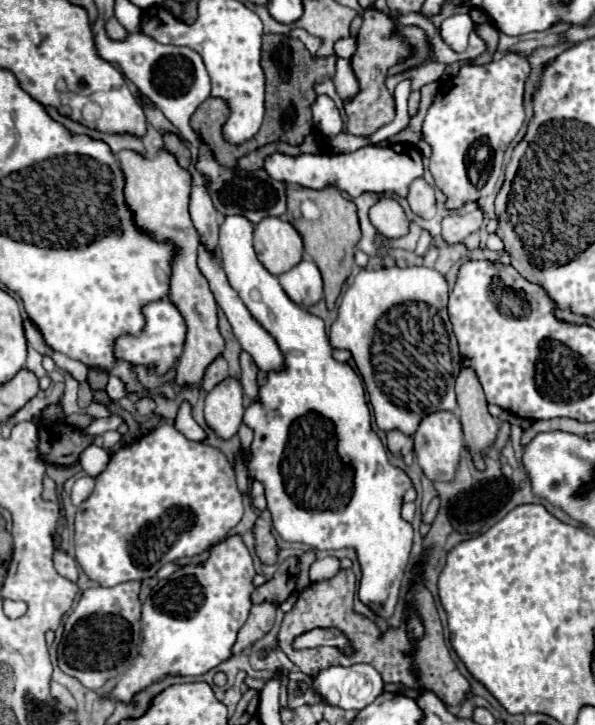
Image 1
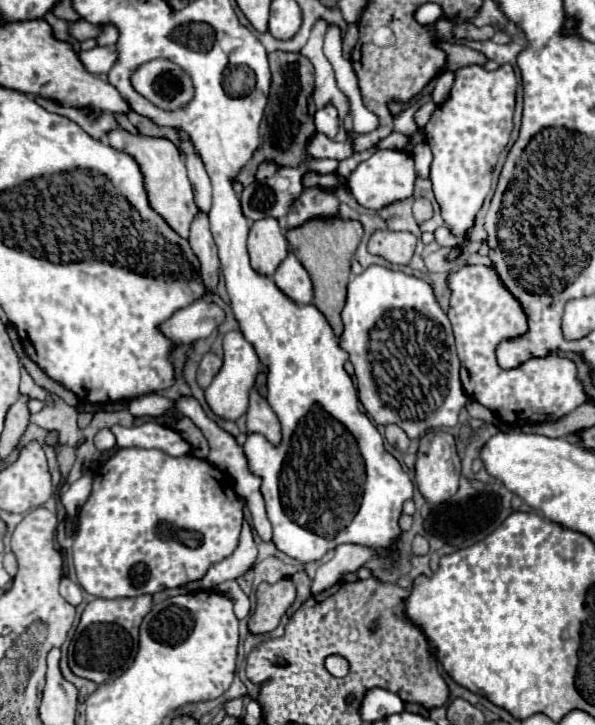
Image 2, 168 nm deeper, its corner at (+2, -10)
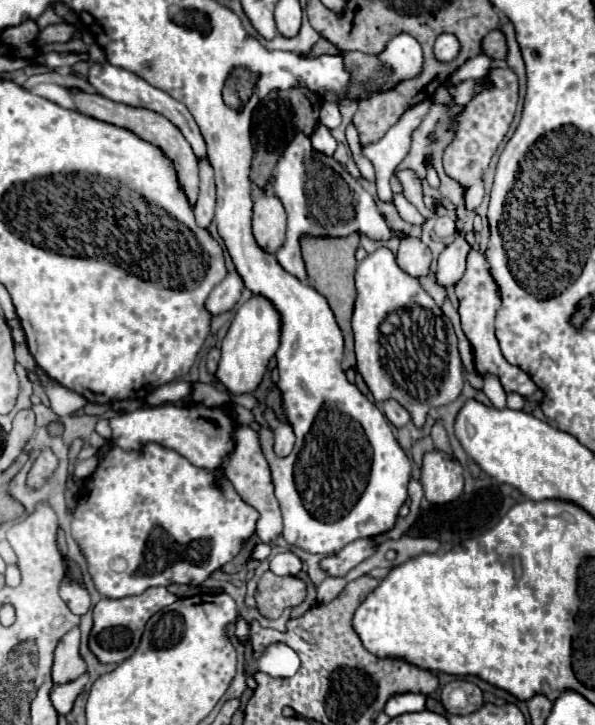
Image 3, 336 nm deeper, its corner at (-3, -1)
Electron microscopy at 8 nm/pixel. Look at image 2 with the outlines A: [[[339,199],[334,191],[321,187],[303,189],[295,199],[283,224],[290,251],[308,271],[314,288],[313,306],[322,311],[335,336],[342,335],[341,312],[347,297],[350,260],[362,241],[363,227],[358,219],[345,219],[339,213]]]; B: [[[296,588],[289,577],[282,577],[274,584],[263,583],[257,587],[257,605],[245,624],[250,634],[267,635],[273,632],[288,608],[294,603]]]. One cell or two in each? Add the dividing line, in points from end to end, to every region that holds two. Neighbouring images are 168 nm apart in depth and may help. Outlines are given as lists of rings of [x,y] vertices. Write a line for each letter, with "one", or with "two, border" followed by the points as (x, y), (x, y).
A: two, border (339, 216), (316, 216), (304, 221), (300, 225), (286, 229)
B: one

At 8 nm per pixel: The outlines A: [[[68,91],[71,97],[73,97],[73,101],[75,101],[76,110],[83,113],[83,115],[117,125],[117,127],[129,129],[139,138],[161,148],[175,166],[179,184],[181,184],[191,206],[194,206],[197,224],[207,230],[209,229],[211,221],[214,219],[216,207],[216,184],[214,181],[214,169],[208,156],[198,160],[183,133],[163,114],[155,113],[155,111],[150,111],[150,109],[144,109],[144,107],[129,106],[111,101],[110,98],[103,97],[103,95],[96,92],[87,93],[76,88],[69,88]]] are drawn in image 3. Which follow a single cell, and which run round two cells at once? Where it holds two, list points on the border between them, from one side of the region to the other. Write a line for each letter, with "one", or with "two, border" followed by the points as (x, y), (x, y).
A: two, border (198, 160), (199, 185), (194, 206)

